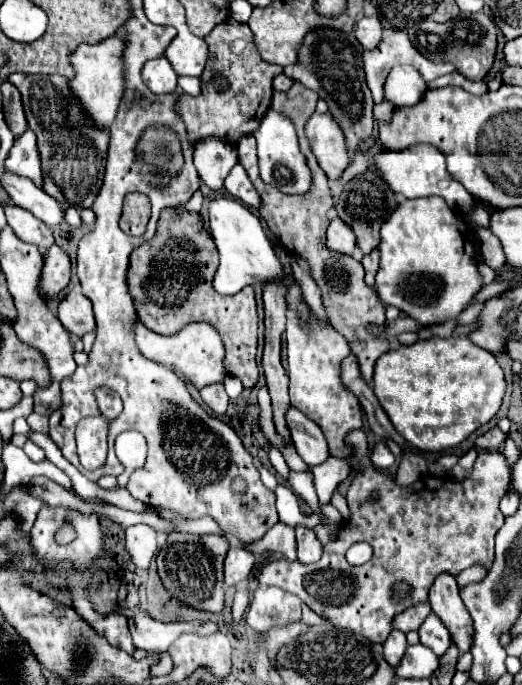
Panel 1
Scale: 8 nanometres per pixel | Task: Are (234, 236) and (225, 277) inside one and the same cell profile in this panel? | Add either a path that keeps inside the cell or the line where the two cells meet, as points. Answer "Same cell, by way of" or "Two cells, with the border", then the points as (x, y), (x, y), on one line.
Same cell, by way of (232, 257)

